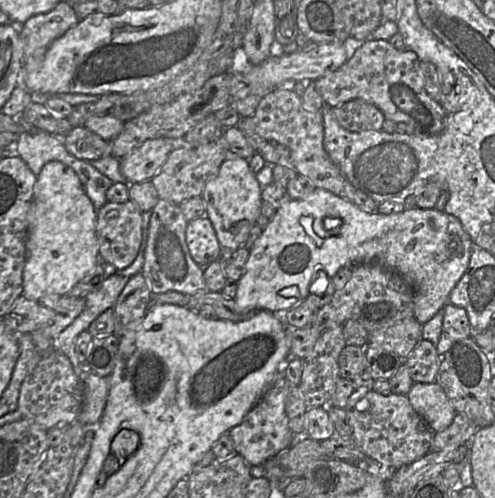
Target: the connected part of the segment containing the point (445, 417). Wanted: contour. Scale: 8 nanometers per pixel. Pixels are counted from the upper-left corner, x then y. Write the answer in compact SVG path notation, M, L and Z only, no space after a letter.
M436 381L414 383L407 397L413 409L434 433L449 427L456 415L447 395Z

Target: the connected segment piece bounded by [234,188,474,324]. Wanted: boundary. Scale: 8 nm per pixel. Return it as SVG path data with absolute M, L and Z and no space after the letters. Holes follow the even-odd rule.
M316 188L308 197L289 199L276 210L249 250L245 272L237 281L234 301L241 314L269 311L276 316L283 315L310 294L309 287L317 272L323 271L333 278L343 267L377 263L397 272L411 286L414 292L414 318L424 324L448 303L450 292L469 266L473 249L474 242L460 220L445 211L416 207L389 215L368 213L343 197ZM325 217L340 218L342 225L328 231L323 226Z

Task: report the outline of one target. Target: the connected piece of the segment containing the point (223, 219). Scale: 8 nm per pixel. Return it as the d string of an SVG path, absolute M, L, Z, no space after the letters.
M230 155L221 164L216 176L206 183L201 195L206 206L205 217L210 220L223 251L235 251L244 246L260 214L262 189L248 160Z

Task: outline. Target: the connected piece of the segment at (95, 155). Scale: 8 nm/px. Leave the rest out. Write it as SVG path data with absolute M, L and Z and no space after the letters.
M84 125L72 128L62 137L66 150L80 160L95 161L112 157L111 145Z

